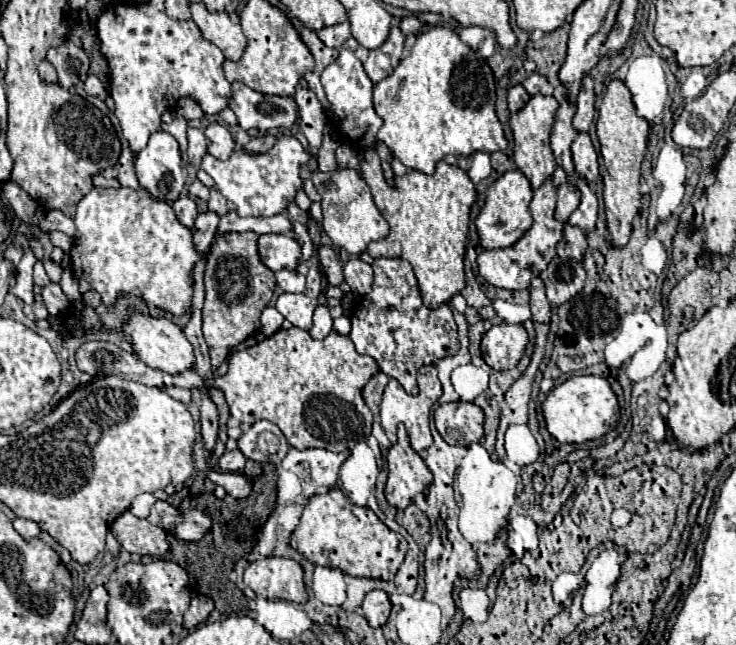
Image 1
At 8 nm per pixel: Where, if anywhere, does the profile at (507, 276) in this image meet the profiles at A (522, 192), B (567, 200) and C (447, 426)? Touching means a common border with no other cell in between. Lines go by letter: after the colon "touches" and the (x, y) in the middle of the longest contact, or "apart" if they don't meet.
A: touches (523, 234)
B: touches (554, 208)
C: apart

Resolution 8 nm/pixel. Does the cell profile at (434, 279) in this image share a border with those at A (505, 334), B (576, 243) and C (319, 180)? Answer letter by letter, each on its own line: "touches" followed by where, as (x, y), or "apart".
A: apart
B: apart
C: touches (377, 209)

